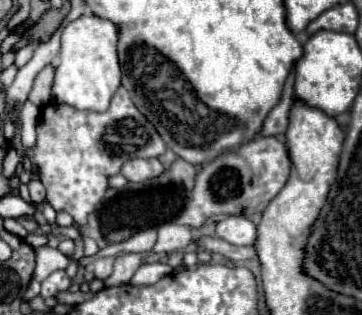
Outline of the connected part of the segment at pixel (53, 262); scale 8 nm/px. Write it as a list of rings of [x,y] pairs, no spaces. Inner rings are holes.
[[[40,246],[34,252],[36,265],[33,278],[40,283],[52,274],[52,272],[65,270],[66,264],[70,260],[68,256],[60,254],[56,248],[50,248],[50,246]]]

